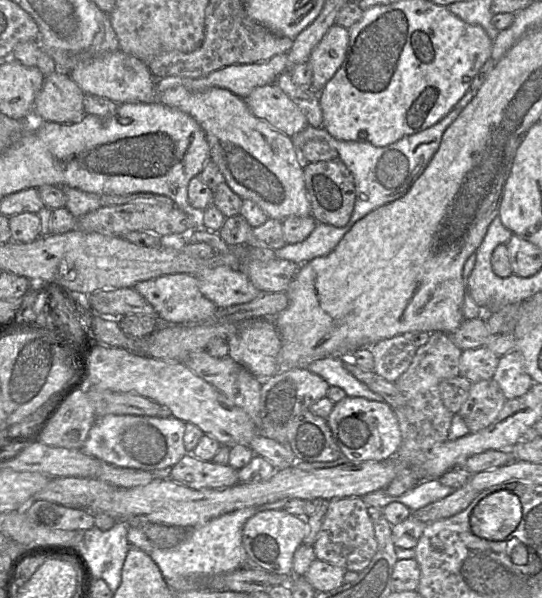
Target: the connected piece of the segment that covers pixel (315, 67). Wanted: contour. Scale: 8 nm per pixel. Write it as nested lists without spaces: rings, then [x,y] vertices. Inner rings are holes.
[[[334,24],[313,49],[309,64],[313,73],[312,89],[320,92],[341,67],[349,44],[349,31]]]

